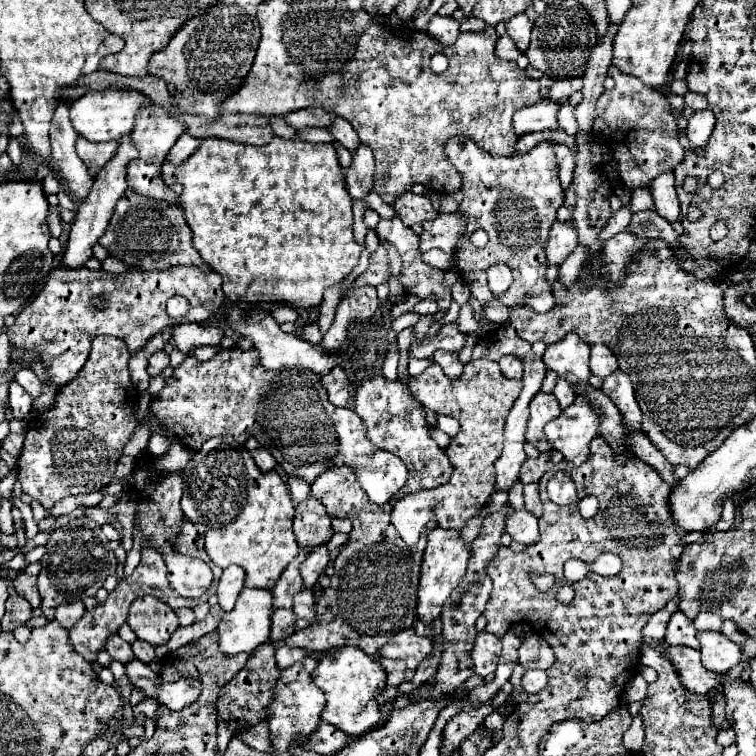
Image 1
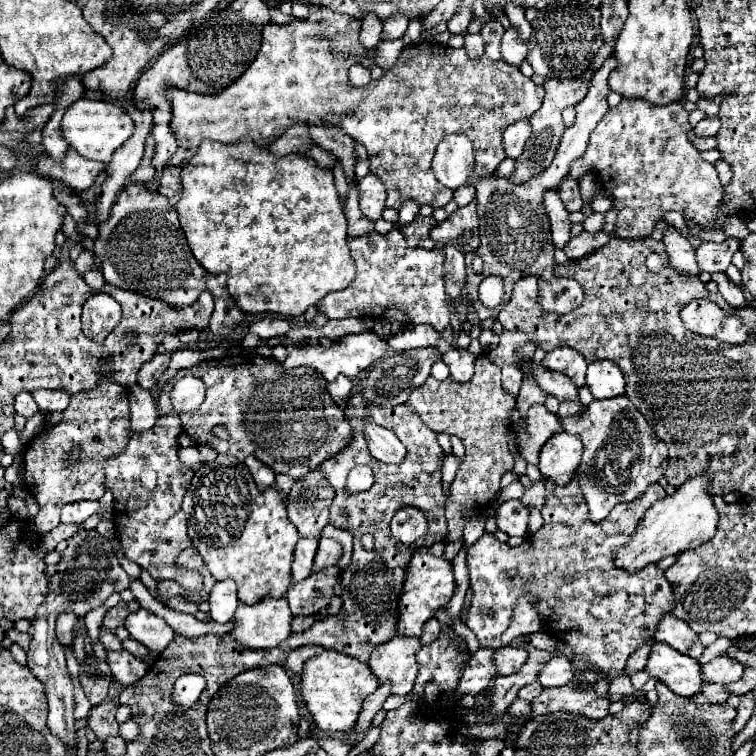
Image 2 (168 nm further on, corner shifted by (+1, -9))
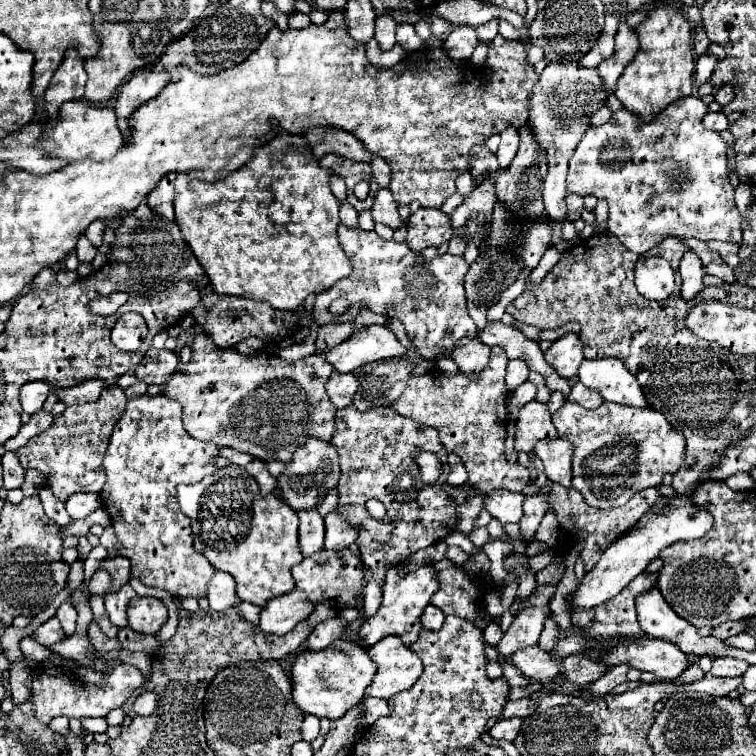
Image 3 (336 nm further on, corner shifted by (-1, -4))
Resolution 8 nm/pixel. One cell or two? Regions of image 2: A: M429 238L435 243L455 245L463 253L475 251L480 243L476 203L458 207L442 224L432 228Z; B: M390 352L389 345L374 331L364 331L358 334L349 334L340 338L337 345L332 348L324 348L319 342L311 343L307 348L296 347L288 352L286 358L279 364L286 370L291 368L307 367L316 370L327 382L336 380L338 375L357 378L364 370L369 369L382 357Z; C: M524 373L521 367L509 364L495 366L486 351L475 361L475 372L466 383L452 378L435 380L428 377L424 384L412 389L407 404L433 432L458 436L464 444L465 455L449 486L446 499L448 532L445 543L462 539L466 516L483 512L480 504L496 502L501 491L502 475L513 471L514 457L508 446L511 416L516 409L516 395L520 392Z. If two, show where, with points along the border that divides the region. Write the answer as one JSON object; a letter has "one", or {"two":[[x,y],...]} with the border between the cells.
{"A":"one","B":"one","C":{"two":[[501,367],[501,385],[514,397]]}}

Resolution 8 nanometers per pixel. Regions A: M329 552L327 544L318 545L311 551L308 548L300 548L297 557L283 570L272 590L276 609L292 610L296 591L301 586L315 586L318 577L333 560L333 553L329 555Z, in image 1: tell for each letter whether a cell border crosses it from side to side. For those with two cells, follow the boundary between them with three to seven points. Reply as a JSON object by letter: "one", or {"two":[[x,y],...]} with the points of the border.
{"A":{"two":[[311,551],[299,565],[303,585]]}}

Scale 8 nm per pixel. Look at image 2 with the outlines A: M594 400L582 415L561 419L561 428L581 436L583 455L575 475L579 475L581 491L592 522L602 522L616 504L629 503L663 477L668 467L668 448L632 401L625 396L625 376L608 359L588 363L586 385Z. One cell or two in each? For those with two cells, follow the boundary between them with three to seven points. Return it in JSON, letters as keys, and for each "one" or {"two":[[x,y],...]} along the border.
{"A":{"two":[[624,395],[620,394],[594,399]]}}

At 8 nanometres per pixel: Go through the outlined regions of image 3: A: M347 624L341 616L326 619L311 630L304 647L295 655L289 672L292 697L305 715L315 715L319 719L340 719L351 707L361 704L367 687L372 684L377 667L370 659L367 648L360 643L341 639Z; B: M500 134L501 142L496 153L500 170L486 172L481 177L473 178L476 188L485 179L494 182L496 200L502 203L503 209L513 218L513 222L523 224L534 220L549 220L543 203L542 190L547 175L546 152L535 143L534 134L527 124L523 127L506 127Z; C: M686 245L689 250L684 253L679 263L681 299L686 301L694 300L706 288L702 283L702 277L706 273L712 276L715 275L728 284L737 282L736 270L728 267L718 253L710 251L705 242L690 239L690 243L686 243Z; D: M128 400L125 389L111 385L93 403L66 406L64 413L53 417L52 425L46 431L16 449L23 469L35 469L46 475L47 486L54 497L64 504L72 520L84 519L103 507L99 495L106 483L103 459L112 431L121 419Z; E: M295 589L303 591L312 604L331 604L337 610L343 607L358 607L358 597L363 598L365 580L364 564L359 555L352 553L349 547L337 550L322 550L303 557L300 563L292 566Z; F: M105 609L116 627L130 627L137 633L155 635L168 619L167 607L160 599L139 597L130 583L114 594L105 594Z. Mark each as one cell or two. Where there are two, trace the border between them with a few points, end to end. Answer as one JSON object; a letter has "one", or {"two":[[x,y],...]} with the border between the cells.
{"A":{"two":[[340,638],[319,650],[304,647]]},"B":{"two":[[519,128],[517,150],[509,166],[500,170]]},"C":{"two":[[689,250],[698,257],[705,273]]},"D":{"two":[[98,494],[79,491],[74,493],[64,504]]},"E":"one","F":{"two":[[137,596],[134,596],[129,601],[126,610],[127,625]]}}

